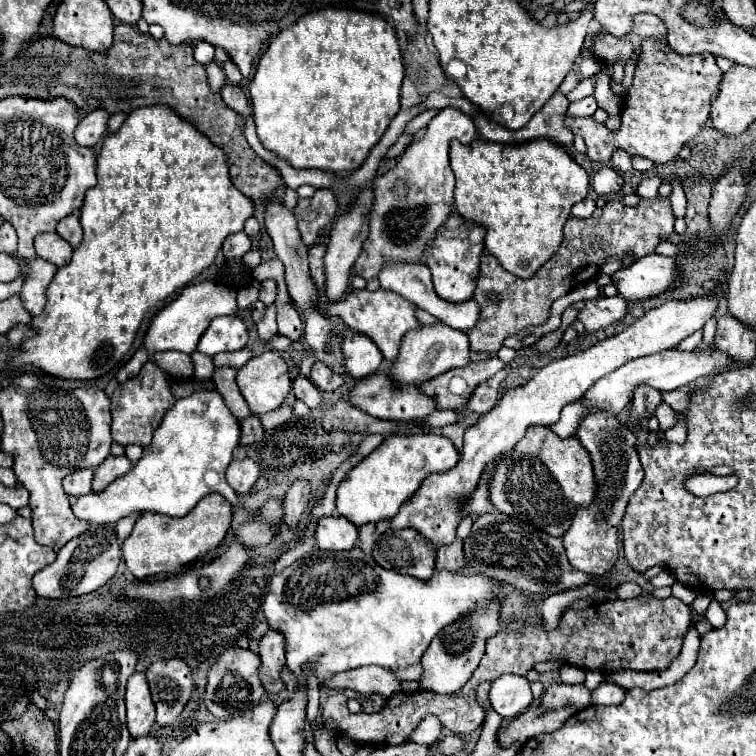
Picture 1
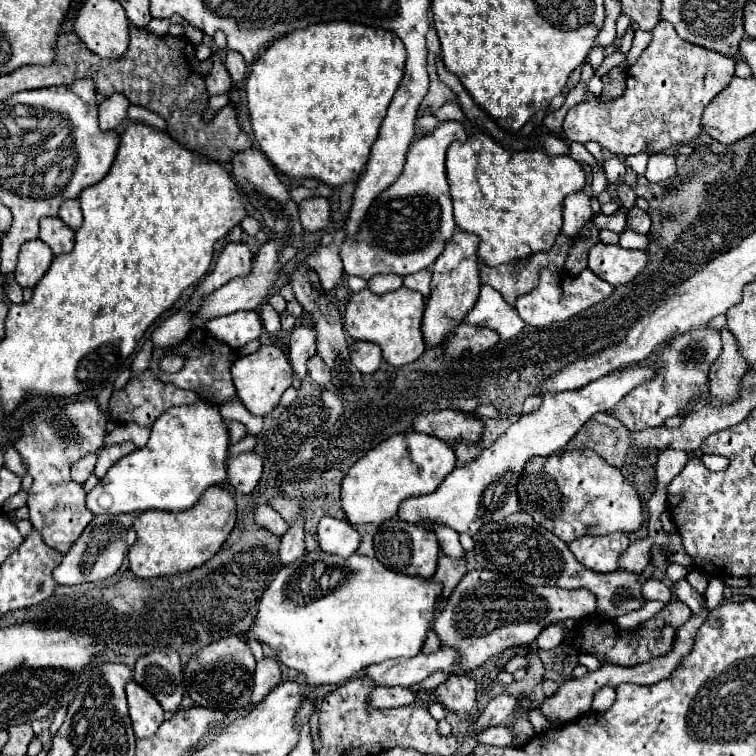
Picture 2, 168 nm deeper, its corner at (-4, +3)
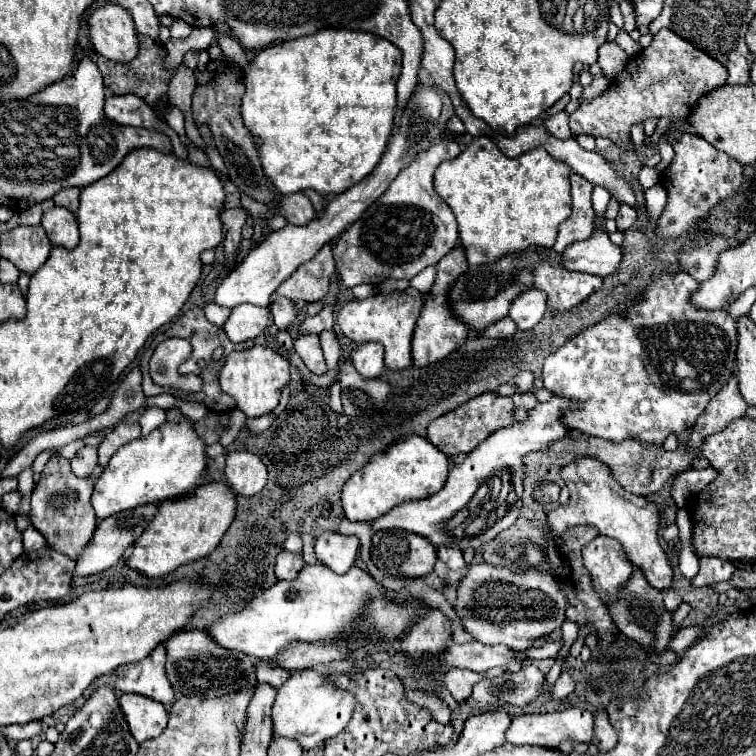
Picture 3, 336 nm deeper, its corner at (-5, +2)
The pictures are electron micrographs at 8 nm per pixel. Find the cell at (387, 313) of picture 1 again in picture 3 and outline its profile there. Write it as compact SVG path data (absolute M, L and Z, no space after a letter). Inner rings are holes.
M415 288L391 294L377 294L365 300L351 300L341 308L337 324L341 332L357 344L381 342L385 346L385 366L391 370L403 370L411 366L411 338L415 322L423 310L423 300L425 300L423 294L417 292Z

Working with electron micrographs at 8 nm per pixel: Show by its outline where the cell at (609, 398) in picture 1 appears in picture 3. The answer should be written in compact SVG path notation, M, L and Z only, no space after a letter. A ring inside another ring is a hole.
M551 398L545 404L539 404L529 412L525 422L519 422L509 428L501 428L485 438L467 458L449 470L449 478L445 486L427 500L405 502L395 506L381 518L371 522L371 530L407 530L427 538L435 548L453 546L459 550L465 548L481 548L489 540L493 540L501 530L515 524L521 510L521 492L523 492L523 474L521 474L521 458L533 450L543 450L553 444L557 438L567 434L567 428L561 422L561 414L573 402L567 398ZM461 512L467 514L467 522L459 522L457 528L445 528L447 522Z

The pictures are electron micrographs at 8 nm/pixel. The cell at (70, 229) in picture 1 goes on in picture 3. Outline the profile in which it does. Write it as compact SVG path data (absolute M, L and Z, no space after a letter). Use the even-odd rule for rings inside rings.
M65 188L65 190L59 190L53 196L53 200L55 200L57 206L65 206L71 212L77 212L77 208L79 208L79 192L81 192L81 188Z

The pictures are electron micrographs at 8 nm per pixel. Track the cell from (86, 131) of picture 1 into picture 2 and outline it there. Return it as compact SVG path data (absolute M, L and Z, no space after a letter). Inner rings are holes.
M110 95L110 97L102 99L102 103L98 105L100 129L112 131L114 127L118 127L126 117L128 105L130 105L130 101L124 95Z

